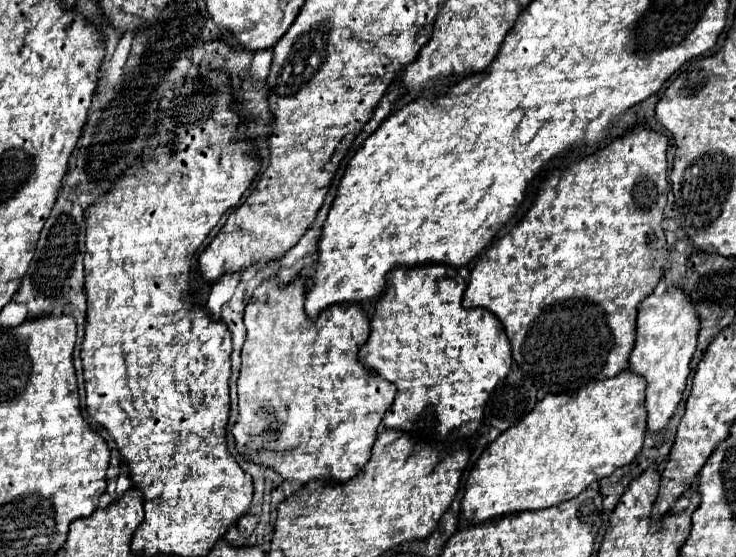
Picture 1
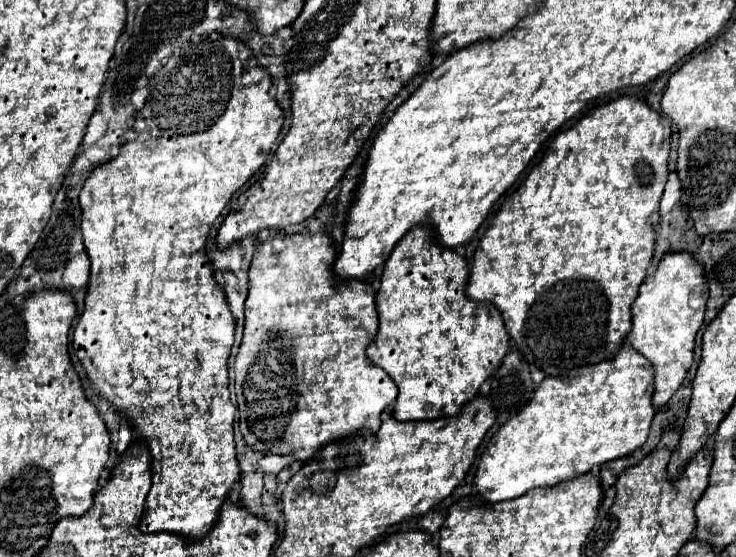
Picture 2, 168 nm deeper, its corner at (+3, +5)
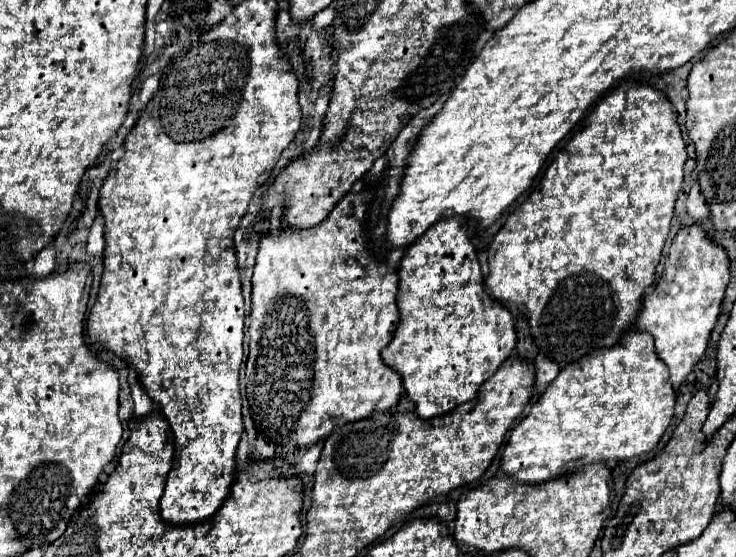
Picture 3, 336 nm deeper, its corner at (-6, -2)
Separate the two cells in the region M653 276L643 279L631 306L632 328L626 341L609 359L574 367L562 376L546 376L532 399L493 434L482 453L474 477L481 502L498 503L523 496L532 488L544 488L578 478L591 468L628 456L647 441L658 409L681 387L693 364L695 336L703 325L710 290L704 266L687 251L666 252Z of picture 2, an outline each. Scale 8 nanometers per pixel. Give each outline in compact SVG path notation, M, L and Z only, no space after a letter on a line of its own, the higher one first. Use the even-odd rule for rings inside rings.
M687 251L666 252L653 276L643 279L631 306L632 328L626 342L641 353L654 368L652 404L660 409L681 387L693 364L695 336L703 325L710 290L704 266Z
M624 341L609 359L574 367L562 376L546 376L532 399L493 434L482 453L474 477L481 502L498 503L523 496L532 488L544 488L578 478L591 468L628 456L647 441L656 409L652 404L654 368L641 353Z

